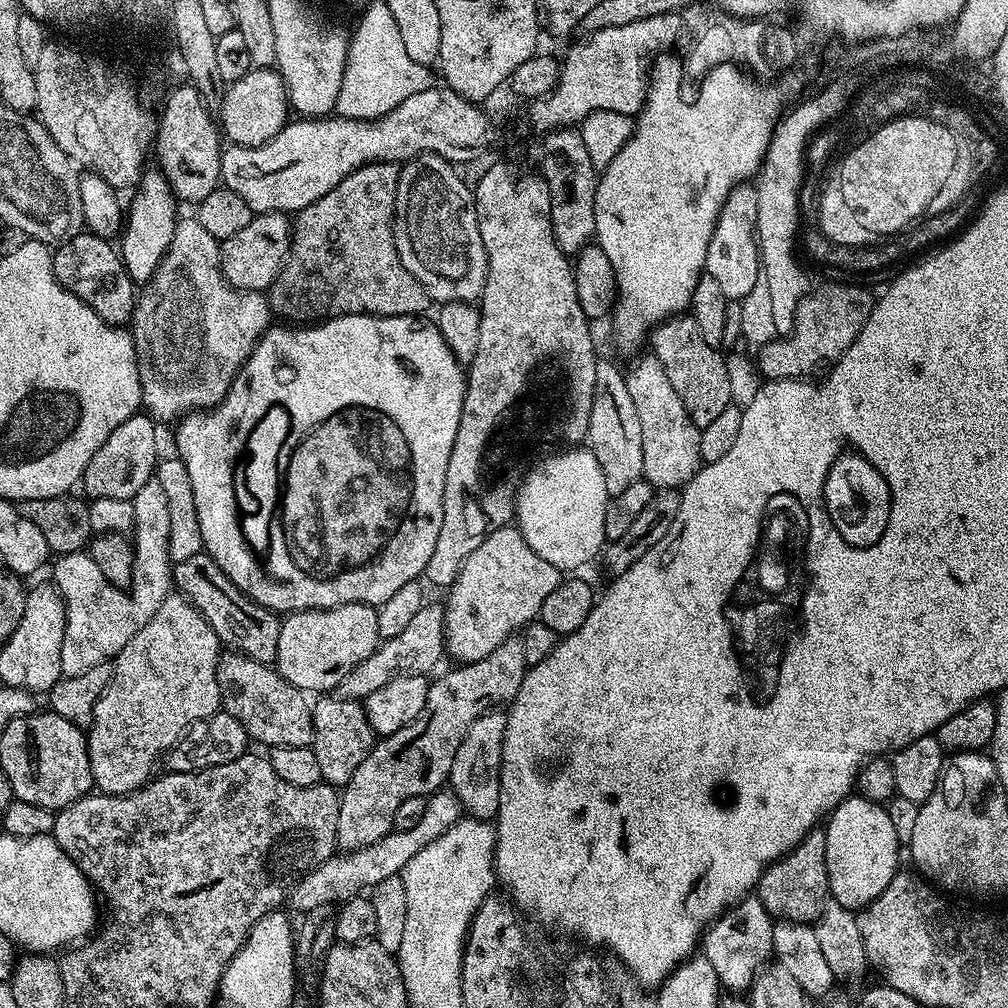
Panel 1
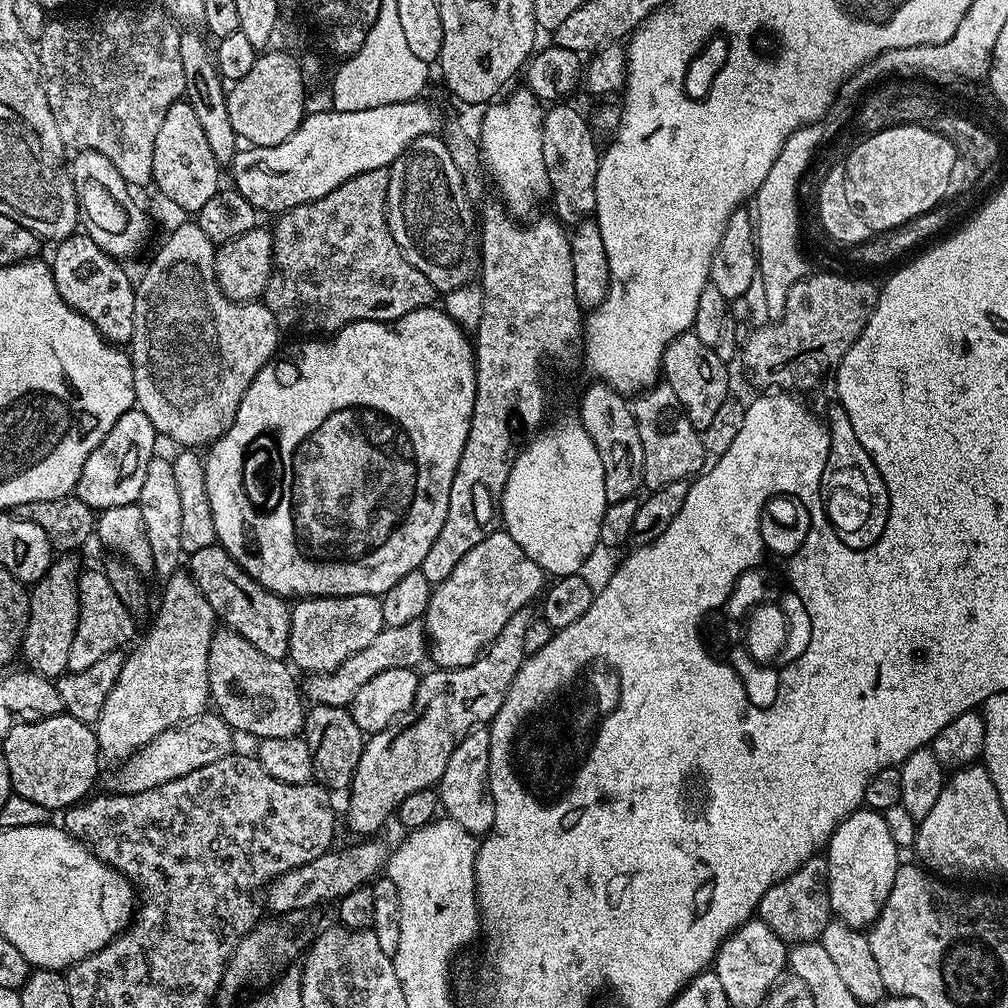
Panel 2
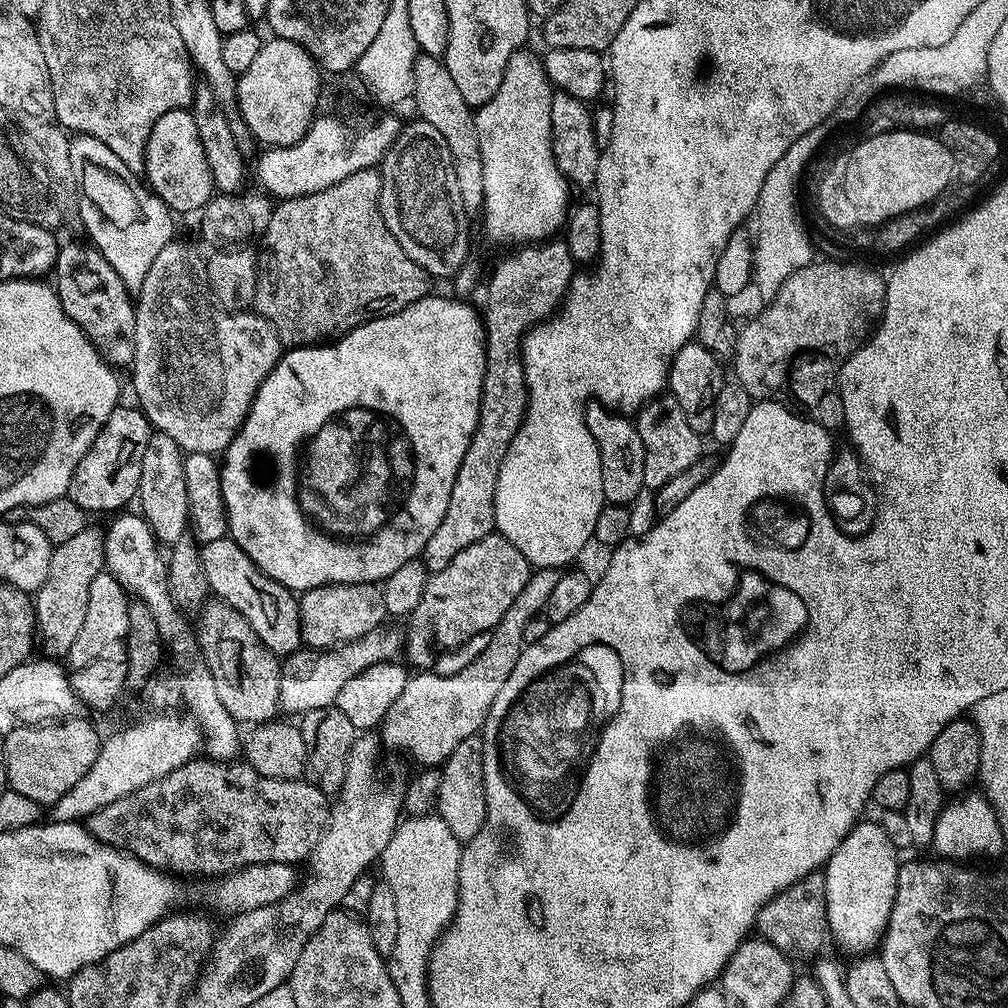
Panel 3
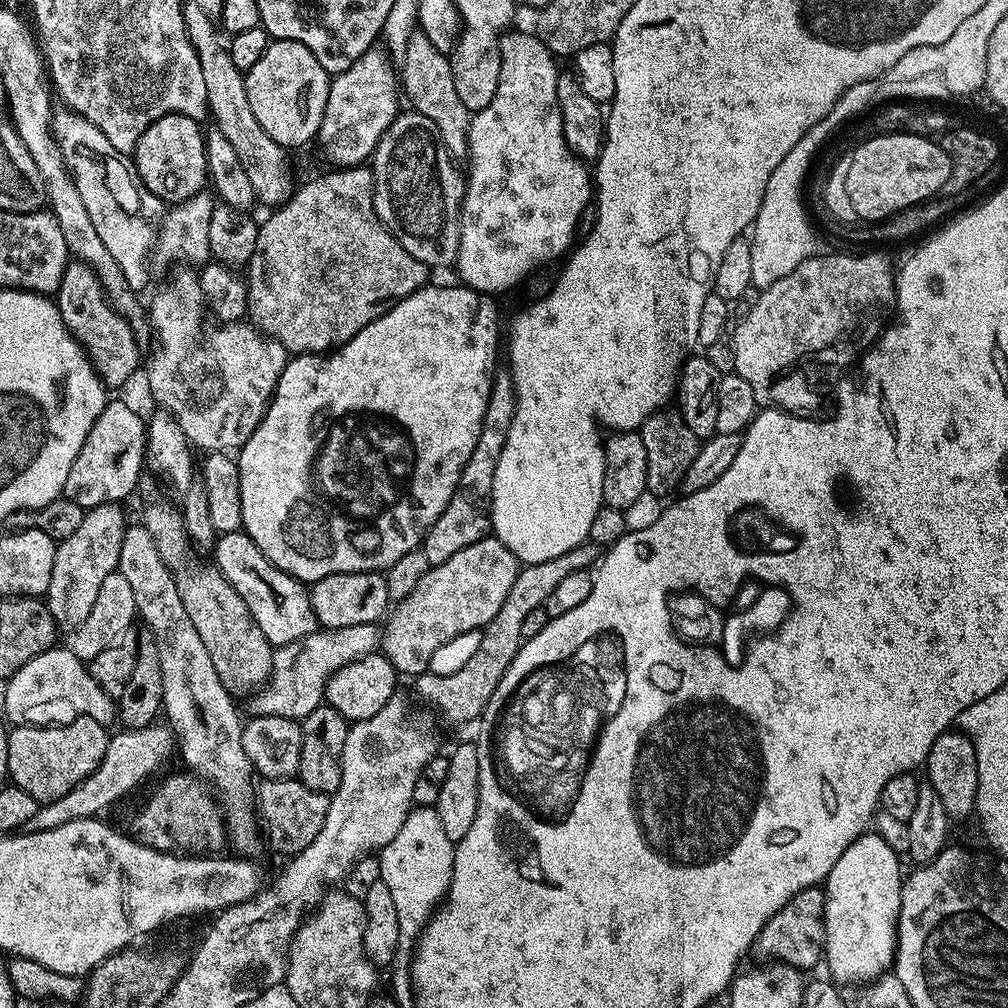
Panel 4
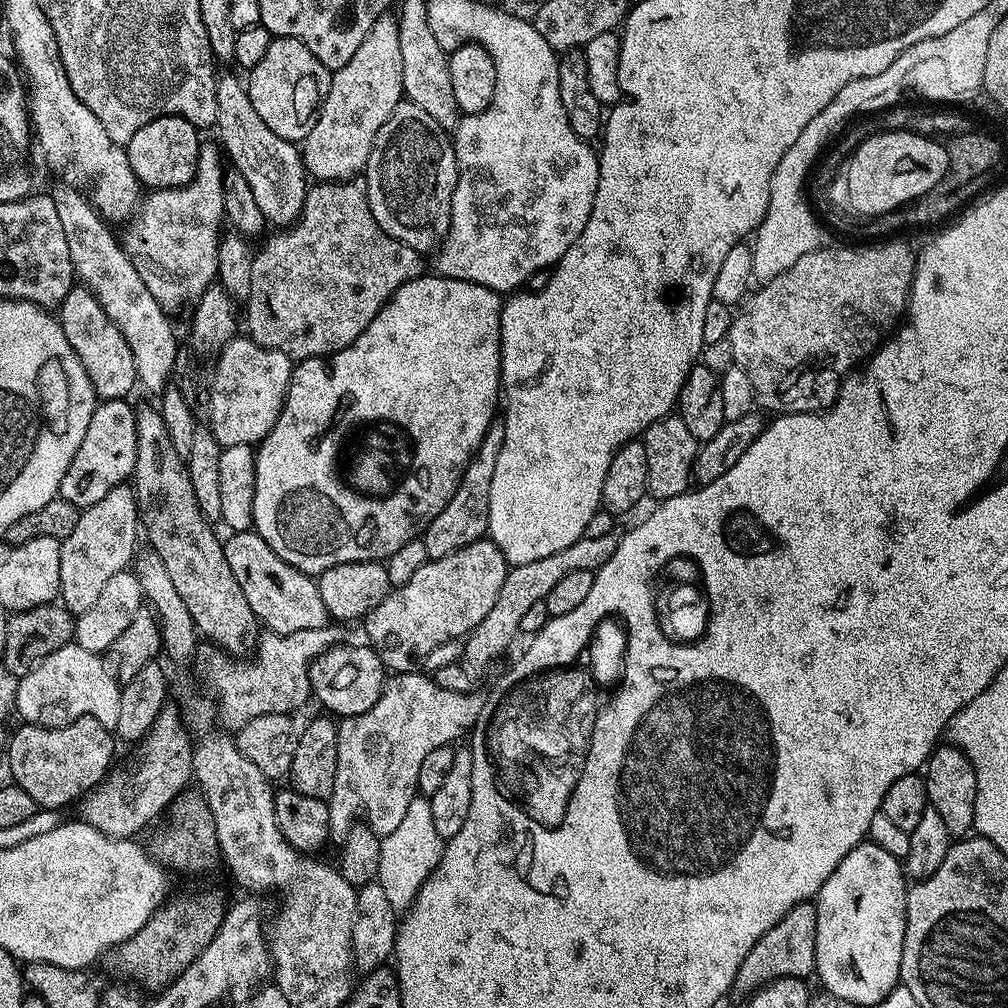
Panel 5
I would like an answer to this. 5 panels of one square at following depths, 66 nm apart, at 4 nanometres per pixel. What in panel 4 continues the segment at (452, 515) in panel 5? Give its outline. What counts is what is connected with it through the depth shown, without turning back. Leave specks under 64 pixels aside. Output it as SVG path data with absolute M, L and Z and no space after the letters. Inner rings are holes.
M500 370L493 375L492 393L486 402L486 410L482 418L482 430L478 434L478 442L474 442L474 454L460 471L458 486L446 502L446 510L430 526L430 530L422 541L422 551L426 554L429 565L446 562L446 558L458 554L458 550L466 550L474 542L489 535L492 523L492 487L494 486L494 470L498 466L498 458L502 454L502 446L506 446L506 434L510 430L510 422L516 409L516 391L512 385L512 373Z

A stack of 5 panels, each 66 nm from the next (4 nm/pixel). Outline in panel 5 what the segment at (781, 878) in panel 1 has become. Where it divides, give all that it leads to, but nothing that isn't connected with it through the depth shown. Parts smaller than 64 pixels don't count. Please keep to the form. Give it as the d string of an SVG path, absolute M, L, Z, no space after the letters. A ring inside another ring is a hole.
M812 902L796 904L781 918L779 922L758 942L754 942L754 950L746 954L742 966L738 970L736 980L732 983L732 992L747 998L759 988L764 988L783 976L811 977L816 971L816 939L818 938L818 914Z

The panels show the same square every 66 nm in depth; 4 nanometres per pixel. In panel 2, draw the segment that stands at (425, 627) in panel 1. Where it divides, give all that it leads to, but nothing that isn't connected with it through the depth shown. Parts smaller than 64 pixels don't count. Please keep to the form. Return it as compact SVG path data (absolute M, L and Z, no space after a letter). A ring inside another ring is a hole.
M423 619L414 622L406 622L403 626L386 626L370 642L364 650L358 650L346 662L342 662L340 668L332 672L321 672L307 677L302 684L302 692L312 704L325 704L326 706L338 706L339 708L351 705L354 694L374 678L374 674L382 674L382 670L398 670L399 668L419 669L419 664L426 660L426 637L424 634Z

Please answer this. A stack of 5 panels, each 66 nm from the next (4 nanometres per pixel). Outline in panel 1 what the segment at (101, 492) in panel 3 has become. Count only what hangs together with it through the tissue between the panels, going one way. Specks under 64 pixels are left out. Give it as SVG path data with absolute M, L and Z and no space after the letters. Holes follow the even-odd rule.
M137 414L122 422L122 426L118 426L118 430L114 430L114 434L110 434L110 438L102 442L102 446L98 446L94 458L90 458L82 477L83 495L92 500L131 500L136 496L142 486L150 483L156 470L156 428L157 421L147 414Z

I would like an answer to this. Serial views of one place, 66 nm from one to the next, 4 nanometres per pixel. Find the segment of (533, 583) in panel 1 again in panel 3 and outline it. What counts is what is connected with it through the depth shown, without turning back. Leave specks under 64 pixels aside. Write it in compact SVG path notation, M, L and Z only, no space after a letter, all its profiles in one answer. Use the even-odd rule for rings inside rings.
M499 534L482 538L454 554L446 570L429 575L422 602L418 602L411 616L407 617L408 628L402 649L403 655L408 655L407 663L416 670L431 669L428 667L436 656L436 648L440 652L460 648L471 636L483 637L491 633L502 614L510 610L511 603L518 598L533 571L533 565L529 564L522 550Z

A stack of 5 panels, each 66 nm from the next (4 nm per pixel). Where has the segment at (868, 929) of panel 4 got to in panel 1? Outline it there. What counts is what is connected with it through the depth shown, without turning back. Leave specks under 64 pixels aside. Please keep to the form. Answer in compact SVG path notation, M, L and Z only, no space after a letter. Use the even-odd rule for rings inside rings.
M849 794L832 809L824 833L831 899L853 910L863 909L874 898L878 898L886 886L890 886L901 867L902 845L898 842L898 834L894 834L887 807L870 802L859 794Z

